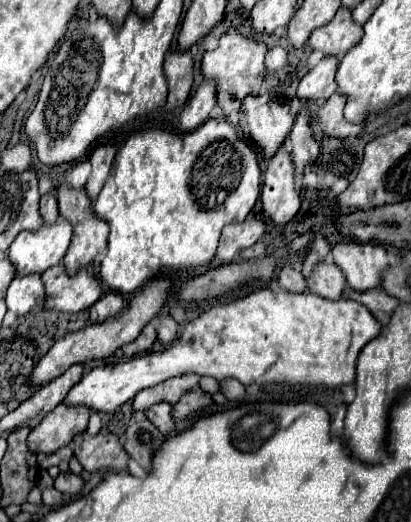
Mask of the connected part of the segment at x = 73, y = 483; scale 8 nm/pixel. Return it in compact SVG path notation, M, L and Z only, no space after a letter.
M71 470L69 472L61 472L57 478L55 478L55 484L53 484L59 492L63 492L65 496L79 496L81 494L81 488L83 488L83 478L73 474Z

